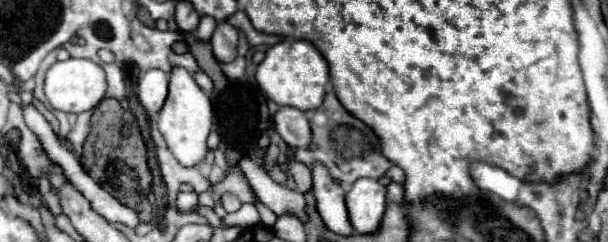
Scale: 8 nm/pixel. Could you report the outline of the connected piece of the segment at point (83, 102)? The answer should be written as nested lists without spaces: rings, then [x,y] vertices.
[[[68,59],[68,61],[58,61],[52,65],[46,73],[46,85],[44,93],[54,109],[66,111],[66,113],[82,113],[82,111],[92,111],[106,95],[108,83],[106,83],[106,73],[104,69],[88,59]]]

